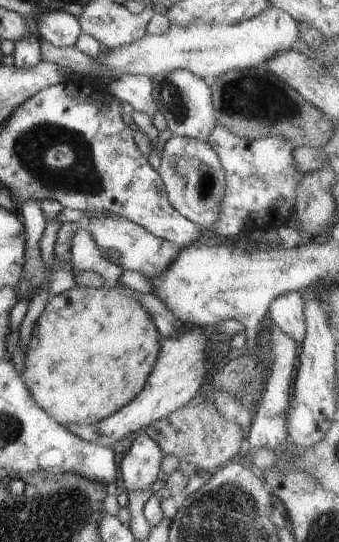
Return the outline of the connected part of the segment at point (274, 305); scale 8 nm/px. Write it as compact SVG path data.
M288 292L275 297L269 305L269 319L293 340L302 341L307 330L303 305L306 297Z

